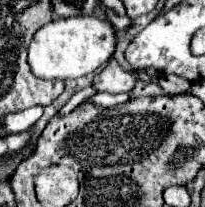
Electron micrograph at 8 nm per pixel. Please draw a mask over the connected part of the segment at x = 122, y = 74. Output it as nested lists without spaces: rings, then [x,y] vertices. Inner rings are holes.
[[[113,57],[107,61],[105,67],[95,75],[91,87],[97,93],[129,93],[135,85],[135,73],[125,71]]]

